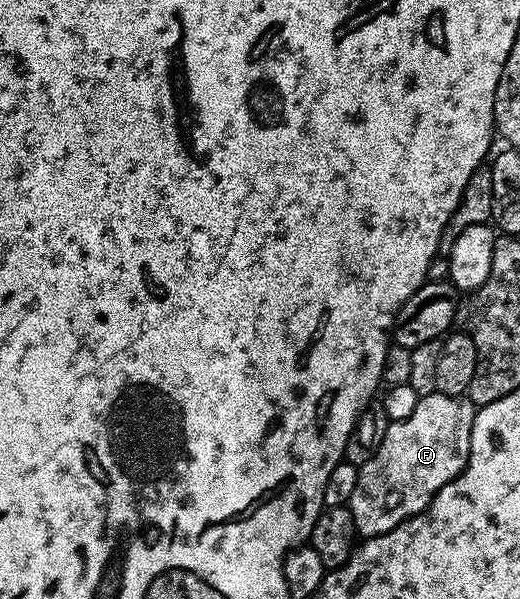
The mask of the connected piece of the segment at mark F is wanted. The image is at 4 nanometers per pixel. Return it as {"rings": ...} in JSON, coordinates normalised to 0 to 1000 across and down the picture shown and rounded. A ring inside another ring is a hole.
{"rings":[[[838,653],[808,663],[787,698],[748,706],[744,725],[737,725],[737,738],[729,738],[729,751],[721,751],[713,771],[692,776],[690,805],[683,805],[683,825],[675,825],[667,843],[679,860],[688,896],[708,898],[750,888],[777,868],[804,861],[833,836],[837,825],[860,811],[860,805],[894,786],[906,751],[912,686],[912,674],[894,661],[862,661]]]}

